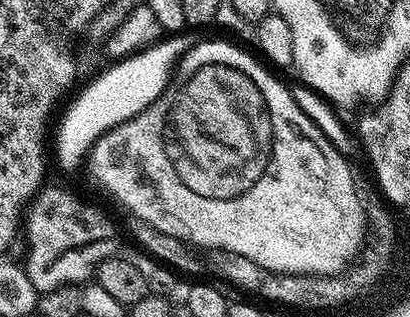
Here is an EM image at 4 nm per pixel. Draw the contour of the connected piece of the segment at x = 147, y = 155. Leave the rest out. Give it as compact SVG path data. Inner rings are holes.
M200 40L178 60L177 69L178 72L172 76L163 94L143 113L113 127L97 139L85 162L85 169L91 172L92 179L113 200L120 201L128 209L126 212L130 216L152 224L158 231L175 236L181 242L190 243L195 247L204 245L207 249L223 249L224 254L243 255L253 263L275 273L333 276L344 272L358 258L368 240L368 220L354 191L353 169L347 166L346 159L338 153L340 150L332 144L331 138L323 134L303 114L301 107L294 102L292 90L283 86L270 73L270 68L262 69L245 50L238 49L227 41Z

